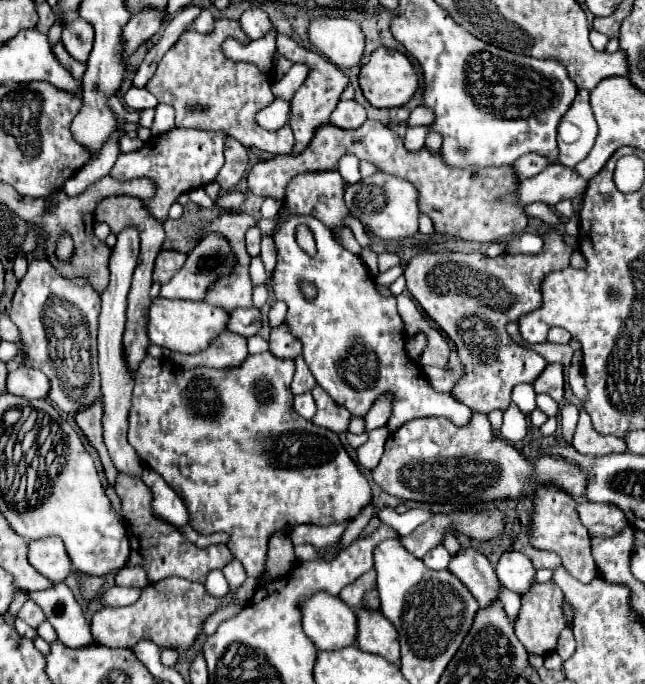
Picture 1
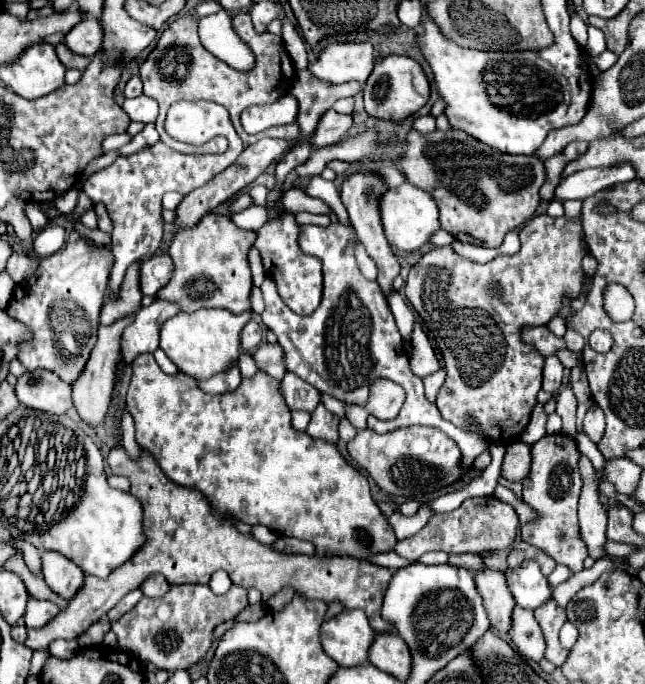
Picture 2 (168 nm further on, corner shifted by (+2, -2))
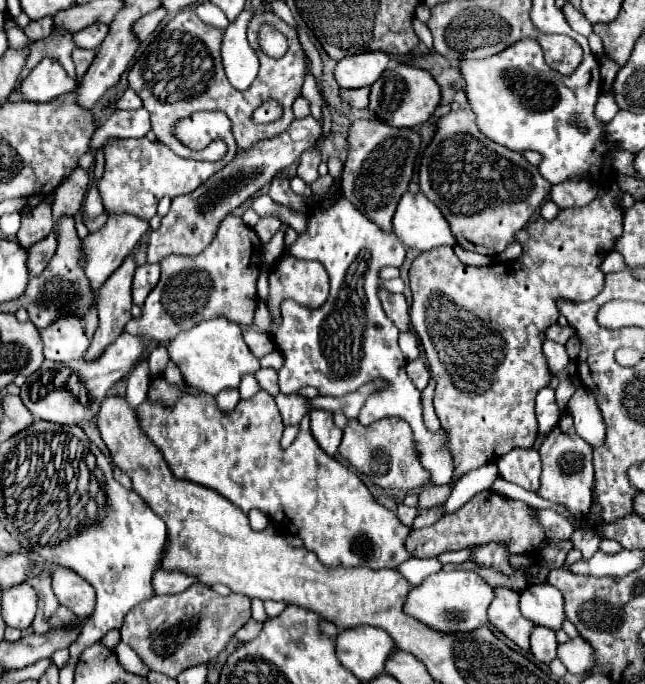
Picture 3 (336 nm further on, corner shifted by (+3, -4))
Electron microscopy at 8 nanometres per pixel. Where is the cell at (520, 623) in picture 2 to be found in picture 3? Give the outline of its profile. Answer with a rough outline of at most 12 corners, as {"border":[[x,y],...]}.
{"border":[[535,626],[531,654],[549,664],[557,658],[557,638]]}

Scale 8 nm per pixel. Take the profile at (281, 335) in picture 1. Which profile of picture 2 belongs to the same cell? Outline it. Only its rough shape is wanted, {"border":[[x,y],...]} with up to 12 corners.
{"border":[[270,342],[254,352],[256,366],[272,378],[284,378],[282,348]]}

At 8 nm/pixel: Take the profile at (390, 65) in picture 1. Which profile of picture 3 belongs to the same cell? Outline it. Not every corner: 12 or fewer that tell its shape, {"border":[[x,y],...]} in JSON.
{"border":[[399,64],[371,86],[369,110],[391,126],[431,120],[441,100],[427,70]]}

